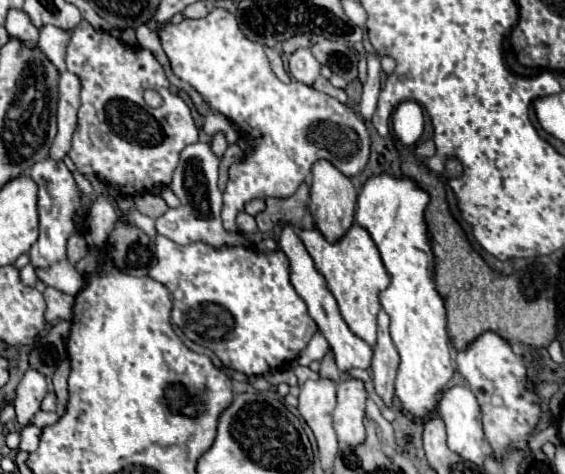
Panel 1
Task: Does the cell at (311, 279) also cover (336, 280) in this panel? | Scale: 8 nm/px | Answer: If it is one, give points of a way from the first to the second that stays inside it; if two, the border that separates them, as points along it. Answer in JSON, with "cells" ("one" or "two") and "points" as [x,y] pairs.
{"cells":"two","points":[[313,260],[315,269],[317,269],[317,271],[321,273],[322,278],[325,279],[327,289],[329,289],[330,294],[333,294],[335,300]]}

